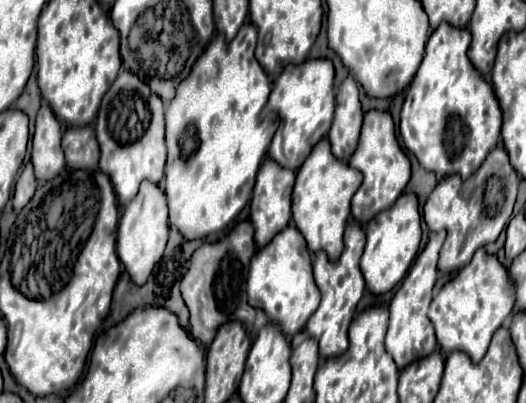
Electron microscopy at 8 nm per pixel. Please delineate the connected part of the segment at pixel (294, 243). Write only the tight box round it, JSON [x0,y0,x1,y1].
[247,225,319,335]

